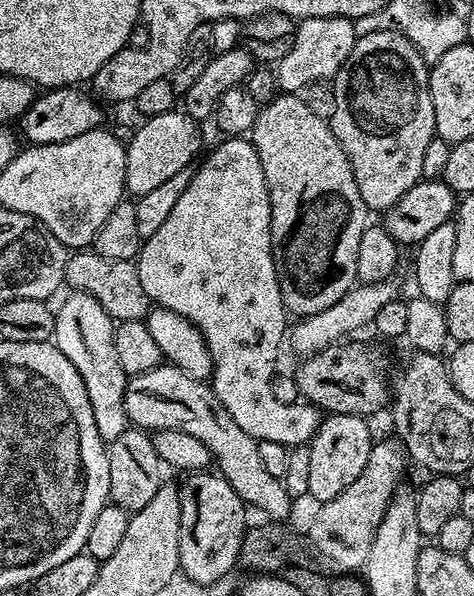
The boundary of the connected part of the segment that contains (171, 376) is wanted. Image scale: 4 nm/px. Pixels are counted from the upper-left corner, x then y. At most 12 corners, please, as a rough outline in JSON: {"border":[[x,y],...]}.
{"border":[[162,363],[129,377],[137,429],[186,431],[245,506],[287,522],[294,499],[211,384]]}

